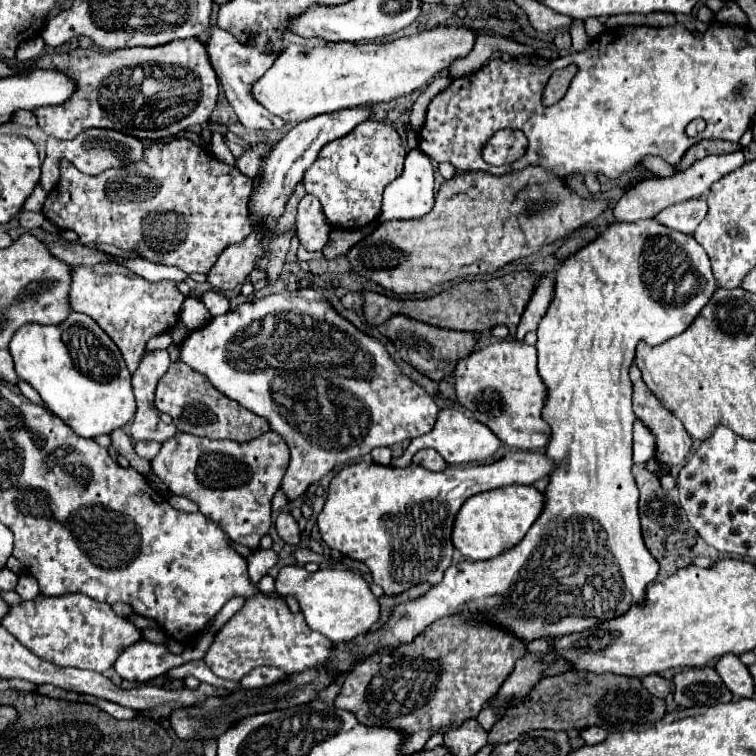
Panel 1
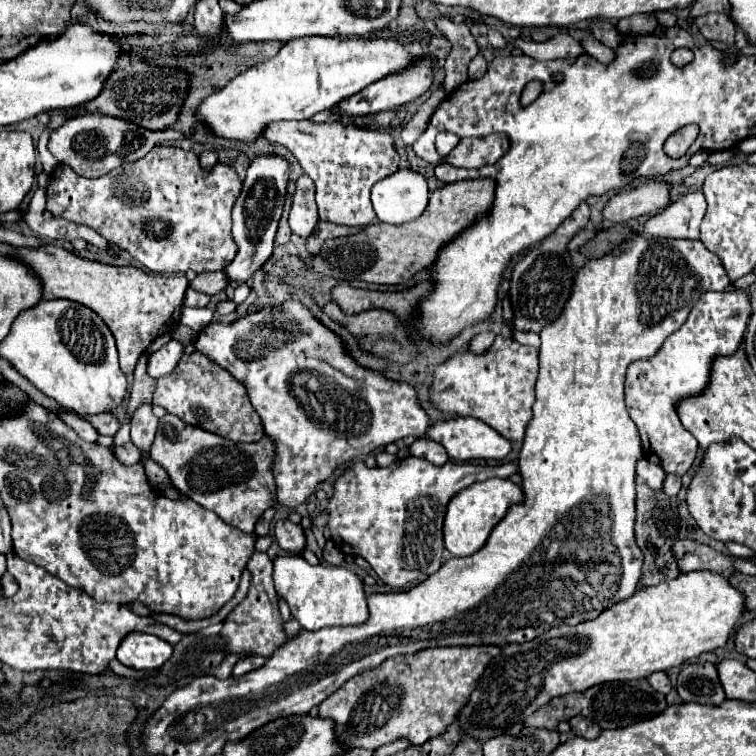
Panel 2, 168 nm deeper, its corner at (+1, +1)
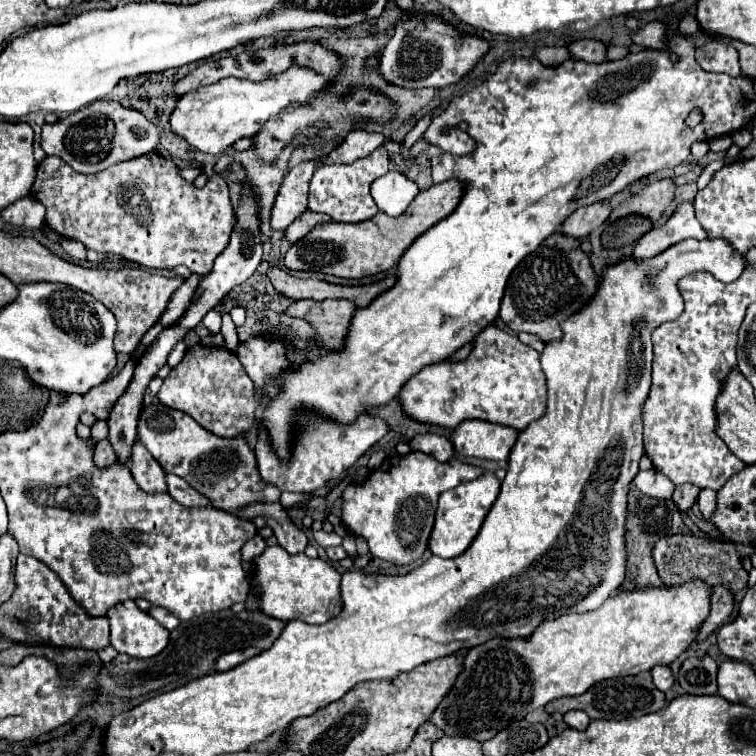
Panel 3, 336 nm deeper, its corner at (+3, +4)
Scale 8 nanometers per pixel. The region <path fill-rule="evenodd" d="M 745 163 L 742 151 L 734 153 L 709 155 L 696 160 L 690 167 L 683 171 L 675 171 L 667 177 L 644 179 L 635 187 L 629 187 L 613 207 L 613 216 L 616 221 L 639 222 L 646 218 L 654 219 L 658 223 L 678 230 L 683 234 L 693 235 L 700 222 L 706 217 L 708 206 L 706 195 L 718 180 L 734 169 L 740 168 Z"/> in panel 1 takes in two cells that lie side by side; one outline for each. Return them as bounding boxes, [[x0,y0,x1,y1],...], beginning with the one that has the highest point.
[[613,151,745,223],[655,197,707,235]]

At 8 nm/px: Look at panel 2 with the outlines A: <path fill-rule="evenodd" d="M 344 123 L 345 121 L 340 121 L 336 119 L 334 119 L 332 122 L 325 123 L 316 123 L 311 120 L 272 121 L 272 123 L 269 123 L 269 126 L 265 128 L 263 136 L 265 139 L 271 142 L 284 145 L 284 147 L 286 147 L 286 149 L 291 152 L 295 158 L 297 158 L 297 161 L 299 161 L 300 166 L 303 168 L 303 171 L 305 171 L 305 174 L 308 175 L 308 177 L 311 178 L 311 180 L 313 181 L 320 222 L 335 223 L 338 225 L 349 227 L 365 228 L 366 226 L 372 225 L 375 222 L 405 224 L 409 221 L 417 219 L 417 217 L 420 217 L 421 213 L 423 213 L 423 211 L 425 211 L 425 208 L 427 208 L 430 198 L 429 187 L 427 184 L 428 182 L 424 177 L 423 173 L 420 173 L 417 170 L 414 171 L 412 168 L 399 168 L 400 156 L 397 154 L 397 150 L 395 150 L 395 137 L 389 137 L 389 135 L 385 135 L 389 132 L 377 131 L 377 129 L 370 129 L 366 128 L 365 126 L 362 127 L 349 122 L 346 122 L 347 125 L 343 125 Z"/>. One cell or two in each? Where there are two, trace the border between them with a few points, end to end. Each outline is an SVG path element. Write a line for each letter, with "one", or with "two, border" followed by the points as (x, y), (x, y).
A: two, border (398, 167), (391, 174), (381, 178), (370, 189), (371, 205), (378, 221)

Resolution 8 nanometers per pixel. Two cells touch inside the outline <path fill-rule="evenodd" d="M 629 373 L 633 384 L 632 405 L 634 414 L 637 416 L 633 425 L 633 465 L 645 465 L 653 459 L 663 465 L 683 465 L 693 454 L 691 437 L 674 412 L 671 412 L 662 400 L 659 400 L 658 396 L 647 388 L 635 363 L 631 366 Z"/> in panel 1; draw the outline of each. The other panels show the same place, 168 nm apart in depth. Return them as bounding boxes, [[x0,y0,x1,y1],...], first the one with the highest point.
[[629,363,693,466],[633,420,655,465]]

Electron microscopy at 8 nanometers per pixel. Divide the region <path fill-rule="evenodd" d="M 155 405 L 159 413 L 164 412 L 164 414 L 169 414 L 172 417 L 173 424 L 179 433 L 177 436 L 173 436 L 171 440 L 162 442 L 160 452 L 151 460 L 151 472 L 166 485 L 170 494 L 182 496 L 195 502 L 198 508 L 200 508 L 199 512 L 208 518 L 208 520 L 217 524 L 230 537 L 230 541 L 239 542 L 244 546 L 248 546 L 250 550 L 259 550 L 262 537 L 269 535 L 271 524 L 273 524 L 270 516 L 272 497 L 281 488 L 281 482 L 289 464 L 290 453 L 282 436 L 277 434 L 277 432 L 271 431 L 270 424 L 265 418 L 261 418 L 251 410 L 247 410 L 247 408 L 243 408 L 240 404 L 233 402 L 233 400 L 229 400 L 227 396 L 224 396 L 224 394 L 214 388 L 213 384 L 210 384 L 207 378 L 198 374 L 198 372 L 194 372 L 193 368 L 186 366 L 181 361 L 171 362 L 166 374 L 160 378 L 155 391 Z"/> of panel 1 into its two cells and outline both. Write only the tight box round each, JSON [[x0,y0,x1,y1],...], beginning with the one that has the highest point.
[[155,361,271,442],[151,431,290,550]]

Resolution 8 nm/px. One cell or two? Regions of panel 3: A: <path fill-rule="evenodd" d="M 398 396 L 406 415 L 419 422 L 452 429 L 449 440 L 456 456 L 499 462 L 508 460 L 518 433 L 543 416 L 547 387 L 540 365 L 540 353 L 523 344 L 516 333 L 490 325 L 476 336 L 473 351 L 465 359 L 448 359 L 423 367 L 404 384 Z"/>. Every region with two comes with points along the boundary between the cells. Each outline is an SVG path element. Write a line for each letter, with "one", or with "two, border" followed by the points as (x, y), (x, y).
A: two, border (452, 429), (464, 419), (477, 418), (497, 423), (501, 426), (512, 427), (518, 432)

